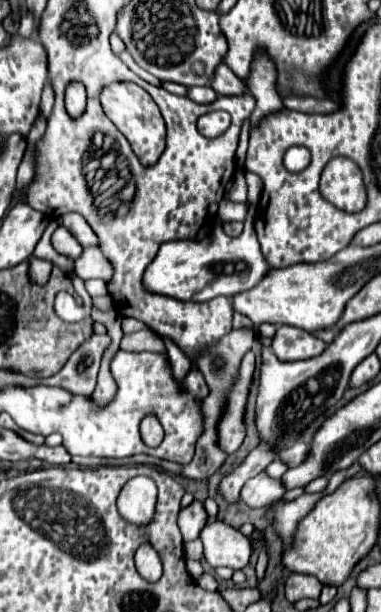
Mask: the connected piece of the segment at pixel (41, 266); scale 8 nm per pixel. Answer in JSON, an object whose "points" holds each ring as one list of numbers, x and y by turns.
{"points":[[37,256,29,258,29,278,35,280,39,286,45,286,49,282,51,270,53,270,53,262,41,260]]}

